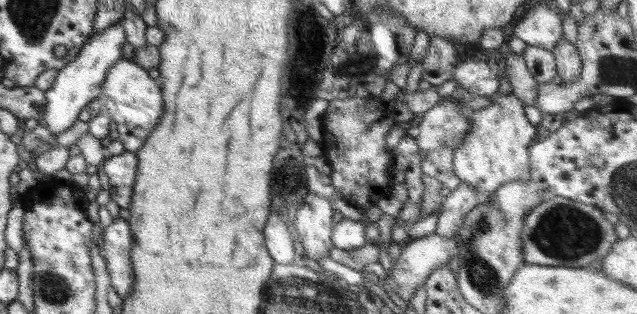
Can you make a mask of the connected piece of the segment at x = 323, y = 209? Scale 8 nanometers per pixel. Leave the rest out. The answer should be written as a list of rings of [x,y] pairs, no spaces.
[[[309,189],[302,205],[296,209],[296,220],[294,223],[290,223],[298,231],[306,255],[317,262],[320,258],[329,256],[329,250],[333,248],[331,234],[336,223],[332,221],[334,210],[331,203],[331,199],[318,195]]]

